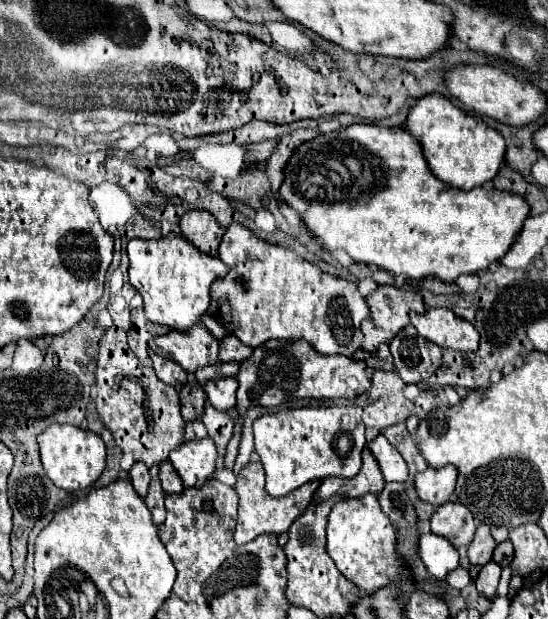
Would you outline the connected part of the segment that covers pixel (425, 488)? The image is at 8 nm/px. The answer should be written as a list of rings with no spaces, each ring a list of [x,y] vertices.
[[[443,466],[443,468],[427,468],[417,474],[415,480],[415,490],[417,496],[433,506],[441,506],[449,500],[449,496],[455,490],[457,482],[457,472],[453,466]]]

